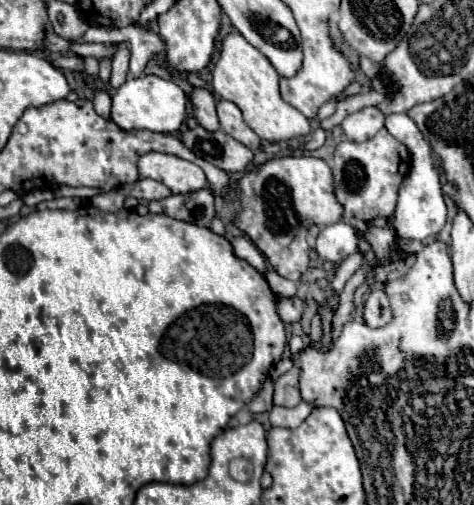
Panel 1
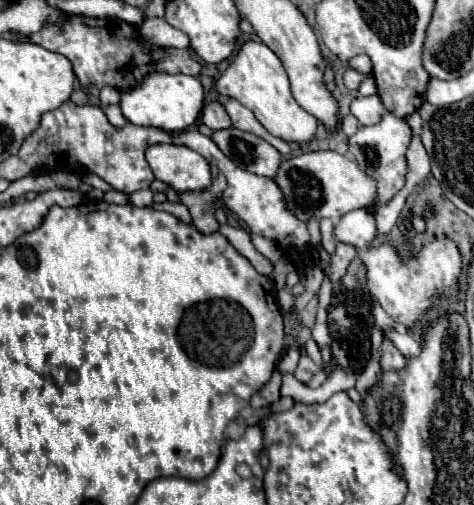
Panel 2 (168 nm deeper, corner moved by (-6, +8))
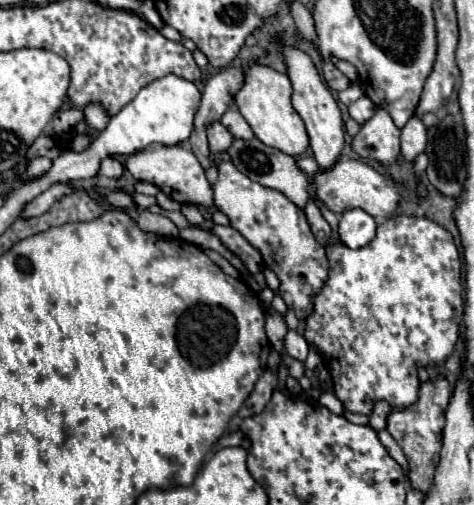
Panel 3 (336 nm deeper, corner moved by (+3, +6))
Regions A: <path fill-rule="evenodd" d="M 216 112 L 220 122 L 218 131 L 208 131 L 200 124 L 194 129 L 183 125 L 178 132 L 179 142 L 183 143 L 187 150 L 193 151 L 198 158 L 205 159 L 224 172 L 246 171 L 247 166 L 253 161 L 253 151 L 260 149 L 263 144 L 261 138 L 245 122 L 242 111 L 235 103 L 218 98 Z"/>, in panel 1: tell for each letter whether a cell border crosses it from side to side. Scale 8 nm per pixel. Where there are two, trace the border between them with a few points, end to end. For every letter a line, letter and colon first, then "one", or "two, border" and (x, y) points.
A: two, border (219, 130), (223, 130), (253, 150)

